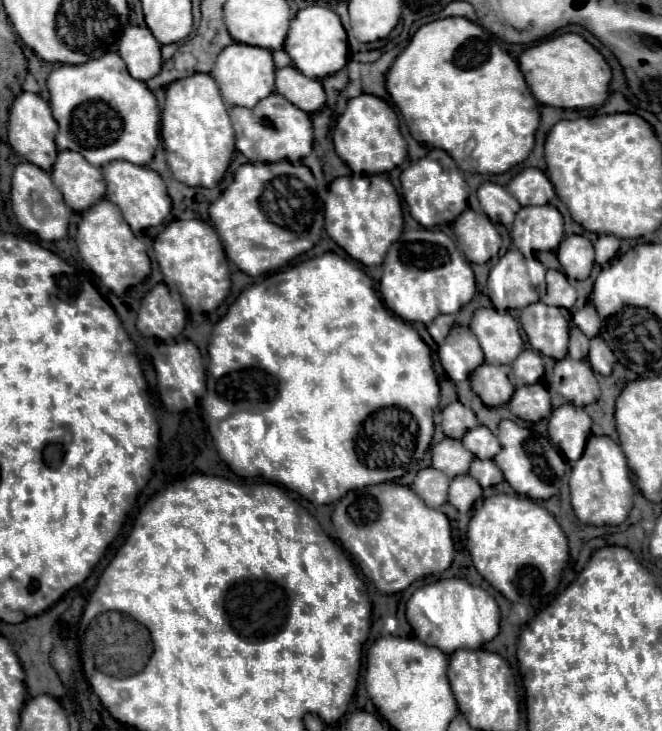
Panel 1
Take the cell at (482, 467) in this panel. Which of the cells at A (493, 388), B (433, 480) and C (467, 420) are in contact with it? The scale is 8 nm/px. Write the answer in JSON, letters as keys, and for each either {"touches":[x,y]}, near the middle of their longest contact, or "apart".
{"A":"apart","B":"apart","C":"apart"}

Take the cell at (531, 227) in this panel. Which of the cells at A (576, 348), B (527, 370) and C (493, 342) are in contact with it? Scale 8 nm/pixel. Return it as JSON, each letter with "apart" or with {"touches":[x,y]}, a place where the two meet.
{"A":"apart","B":"apart","C":"apart"}

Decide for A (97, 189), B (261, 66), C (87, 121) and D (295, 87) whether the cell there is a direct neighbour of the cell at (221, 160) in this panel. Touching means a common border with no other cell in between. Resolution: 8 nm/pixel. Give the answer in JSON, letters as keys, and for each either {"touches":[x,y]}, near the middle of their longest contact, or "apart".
{"A":"apart","B":{"touches":[219,90]},"C":{"touches":[158,126]},"D":"apart"}

